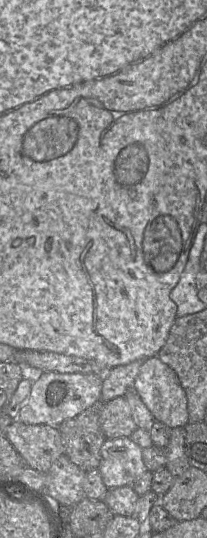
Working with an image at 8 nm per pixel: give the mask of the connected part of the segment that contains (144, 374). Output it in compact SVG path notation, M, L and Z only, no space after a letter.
M158 356L145 360L133 389L155 418L170 428L189 423L188 403L178 375Z

